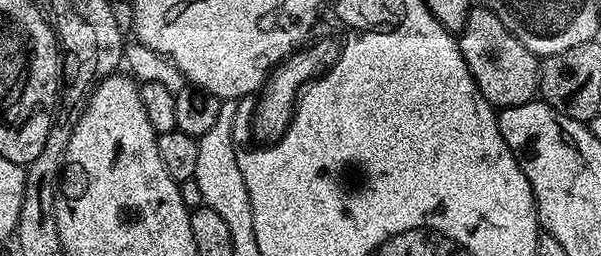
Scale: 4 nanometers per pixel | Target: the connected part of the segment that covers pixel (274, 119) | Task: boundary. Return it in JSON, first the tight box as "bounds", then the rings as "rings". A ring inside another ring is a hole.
{"bounds":[251,40,341,144],"rings":[[[328,40],[324,46],[309,46],[300,48],[289,57],[282,59],[275,66],[267,84],[263,89],[260,106],[252,112],[251,133],[253,137],[262,144],[273,144],[278,142],[286,134],[286,127],[290,125],[293,118],[293,109],[303,88],[315,78],[324,74],[327,68],[334,66],[335,60],[341,53],[341,43]]]}

